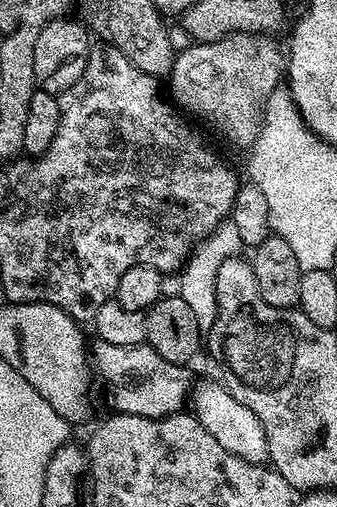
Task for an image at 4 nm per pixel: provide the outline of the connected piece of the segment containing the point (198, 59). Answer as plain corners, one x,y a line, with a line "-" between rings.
237,32
211,44
191,43
174,57
168,77
173,103
183,113
199,116
204,123
211,124
228,143
245,150
253,149
262,130
262,114
266,111
268,98
280,87
284,78
284,52
278,49
274,40
277,39
273,35
261,32

